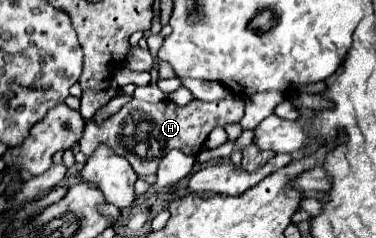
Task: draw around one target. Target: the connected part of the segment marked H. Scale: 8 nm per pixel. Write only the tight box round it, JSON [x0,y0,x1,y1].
[79,95,243,177]

